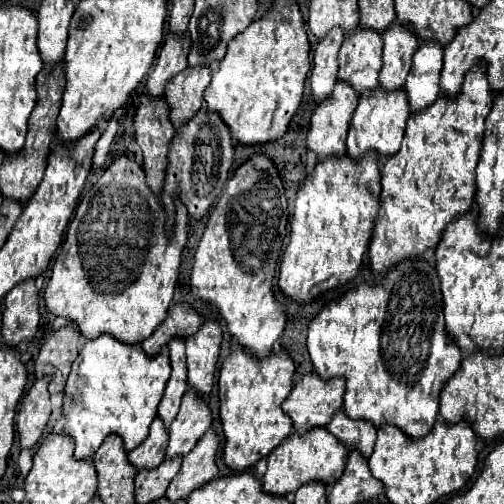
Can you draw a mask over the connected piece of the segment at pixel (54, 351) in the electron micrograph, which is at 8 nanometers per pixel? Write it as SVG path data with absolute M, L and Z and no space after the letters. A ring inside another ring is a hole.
M68 323L66 327L60 327L50 333L46 343L40 349L40 355L36 359L36 377L46 377L50 375L50 393L62 391L70 365L78 355L78 345L80 345L80 333L74 323Z

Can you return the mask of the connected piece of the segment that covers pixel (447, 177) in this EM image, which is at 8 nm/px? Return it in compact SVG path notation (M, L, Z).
M482 63L478 67L472 67L462 83L462 89L456 97L446 97L444 93L438 95L438 99L424 107L418 113L412 113L404 131L402 145L398 153L390 155L382 167L382 193L380 193L380 209L376 217L376 225L372 231L370 241L370 265L376 271L376 281L382 279L382 275L392 267L394 263L408 259L408 257L422 257L428 247L436 247L444 227L458 215L472 207L472 195L476 191L474 183L474 169L480 159L482 151L482 139L484 139L484 121L492 109L494 93L488 83L488 73Z

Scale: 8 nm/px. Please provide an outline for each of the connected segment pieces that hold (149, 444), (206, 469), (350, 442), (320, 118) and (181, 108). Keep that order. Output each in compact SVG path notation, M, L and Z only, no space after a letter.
M156 417L150 425L148 437L128 453L128 459L136 469L158 467L158 463L162 463L162 457L166 457L166 447L168 447L168 429L164 427L162 419Z
M210 427L206 435L202 435L202 439L196 443L194 451L190 451L190 455L182 459L182 467L178 475L170 481L166 491L166 497L170 501L186 499L194 489L202 487L204 483L208 483L218 475L218 467L216 467L218 447L220 447L220 437L214 431L214 427Z
M344 407L334 413L326 429L336 435L348 449L358 449L364 457L370 457L376 441L376 427L366 419L352 419Z
M336 81L332 95L314 111L306 139L306 145L316 151L318 161L346 153L346 135L356 107L358 95L354 87L346 81Z
M202 63L196 67L186 67L176 77L172 77L166 85L166 99L170 103L170 121L176 125L182 123L182 119L190 119L194 111L202 107L202 95L208 87L212 77L212 67Z

